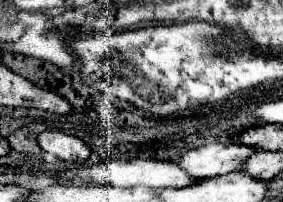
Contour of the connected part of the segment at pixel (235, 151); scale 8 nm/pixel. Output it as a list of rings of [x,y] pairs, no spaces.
[[[230,141],[226,145],[210,143],[182,153],[178,165],[182,165],[182,169],[186,169],[186,173],[190,173],[192,177],[204,179],[236,171],[238,165],[246,161],[252,153],[254,153],[252,147],[246,147],[238,141]]]

